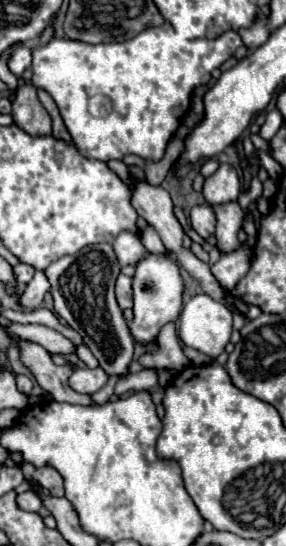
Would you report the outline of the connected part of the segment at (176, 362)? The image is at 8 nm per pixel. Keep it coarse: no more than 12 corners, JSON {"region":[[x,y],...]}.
{"region":[[174,324],[158,336],[158,350],[146,352],[144,366],[184,370],[184,356]]}

